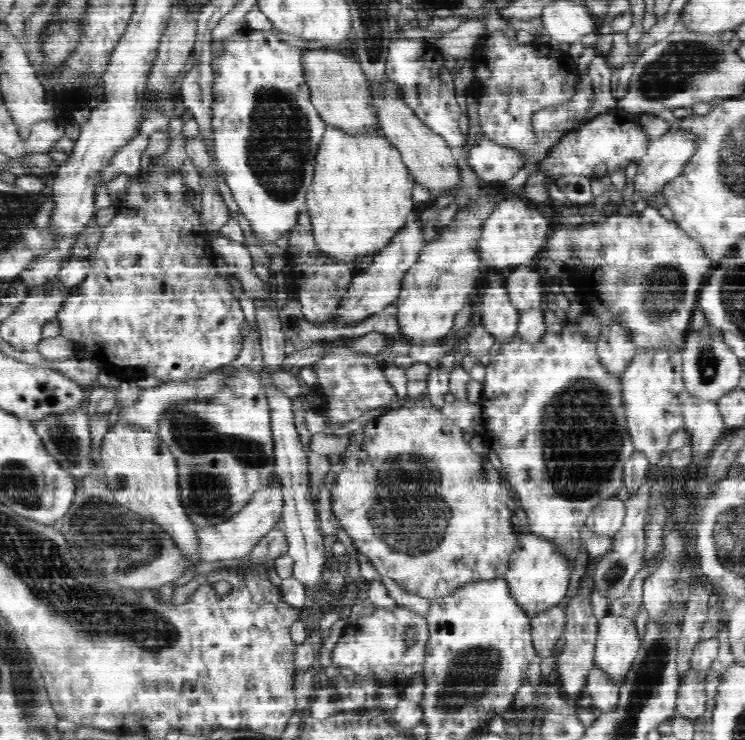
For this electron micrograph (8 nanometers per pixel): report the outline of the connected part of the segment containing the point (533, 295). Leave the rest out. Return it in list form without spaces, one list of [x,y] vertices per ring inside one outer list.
[[[526,264],[514,268],[506,279],[508,298],[519,313],[538,310],[542,306],[541,298],[546,289],[538,280],[537,267],[537,264]]]

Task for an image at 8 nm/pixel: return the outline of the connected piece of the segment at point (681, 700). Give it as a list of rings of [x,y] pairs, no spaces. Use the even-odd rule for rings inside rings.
[[[690,671],[687,677],[679,683],[679,692],[676,702],[676,710],[682,718],[696,724],[704,714],[708,706],[708,698],[704,694],[705,680],[697,678],[696,671]]]

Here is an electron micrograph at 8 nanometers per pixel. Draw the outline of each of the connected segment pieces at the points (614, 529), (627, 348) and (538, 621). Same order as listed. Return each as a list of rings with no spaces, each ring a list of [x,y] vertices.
[[[616,496],[610,497],[594,508],[586,525],[600,536],[612,538],[620,531],[625,518],[625,503]]]
[[[618,326],[604,328],[601,331],[596,350],[600,366],[604,367],[604,371],[612,375],[612,378],[619,378],[637,355],[632,341],[624,334],[624,329]]]
[[[559,604],[540,615],[536,615],[531,620],[534,654],[542,659],[555,658],[558,654],[556,643],[564,636],[566,625],[566,611]]]

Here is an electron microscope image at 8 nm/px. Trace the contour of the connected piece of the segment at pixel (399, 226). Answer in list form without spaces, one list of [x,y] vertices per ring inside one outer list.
[[[328,126],[316,155],[316,165],[313,181],[307,188],[305,198],[306,212],[309,213],[315,245],[318,246],[325,255],[328,255],[329,259],[350,265],[354,260],[360,262],[360,260],[364,260],[364,258],[375,257],[380,251],[383,251],[388,244],[392,243],[392,240],[397,237],[396,234],[398,234],[400,230],[403,230],[404,226],[408,224],[408,220],[412,222],[413,216],[410,216],[410,214],[412,214],[414,206],[412,206],[412,200],[410,200],[410,198],[412,198],[412,187],[416,182],[410,177],[409,171],[402,163],[400,151],[398,151],[395,146],[392,146],[390,141],[382,134],[354,136],[342,132],[340,129]]]

